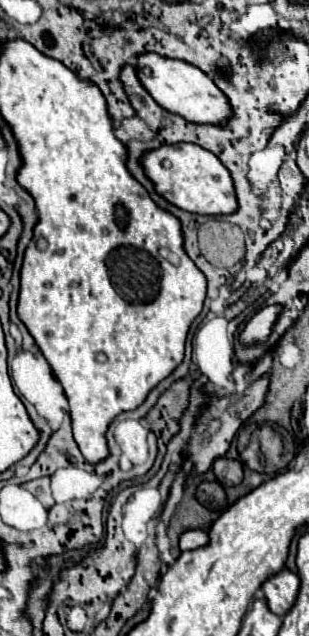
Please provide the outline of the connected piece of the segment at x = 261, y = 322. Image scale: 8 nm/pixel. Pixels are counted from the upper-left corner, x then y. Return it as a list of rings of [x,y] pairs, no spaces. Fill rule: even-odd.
[[[273,305],[273,307],[265,307],[261,309],[245,327],[245,331],[241,333],[241,341],[245,345],[253,345],[253,343],[263,343],[269,333],[271,333],[271,327],[277,319],[277,315],[281,313],[281,307],[279,305]]]

